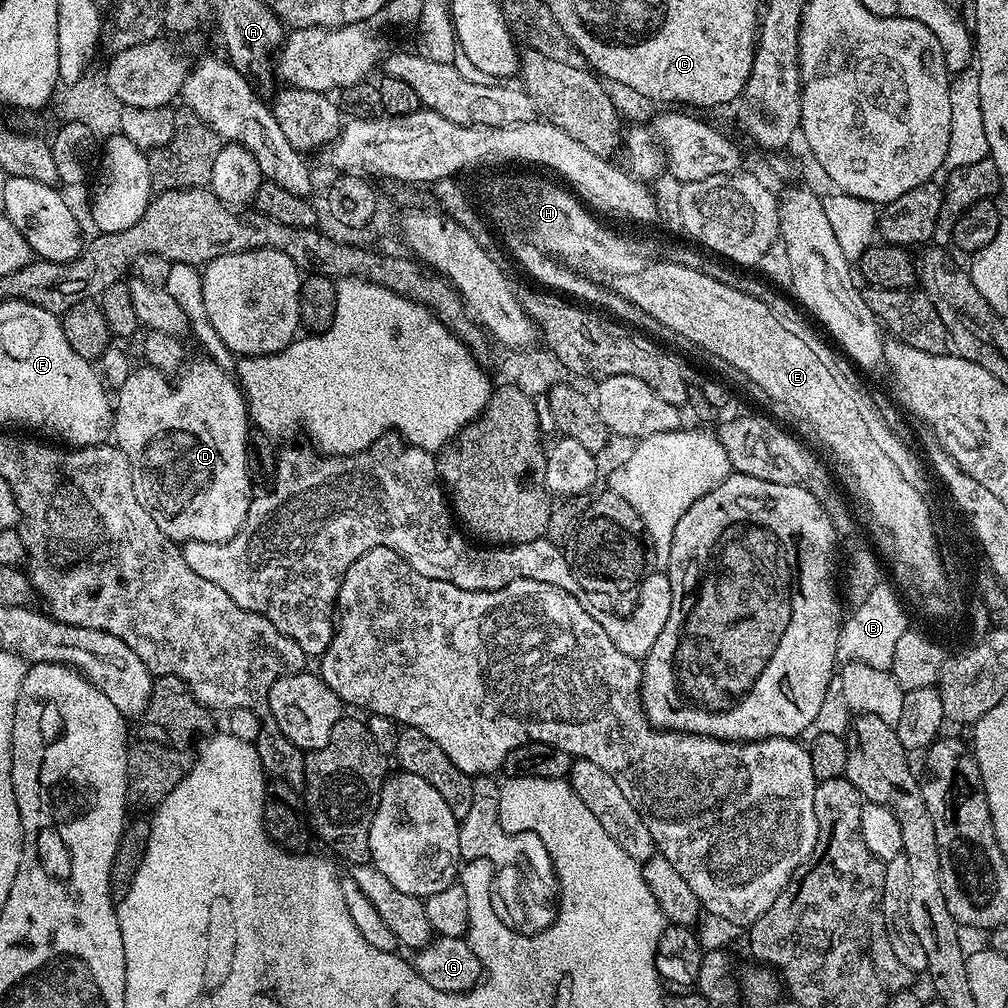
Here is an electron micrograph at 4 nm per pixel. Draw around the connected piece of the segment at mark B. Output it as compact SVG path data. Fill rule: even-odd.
M881 582L870 592L866 602L857 605L852 613L847 613L841 623L838 634L836 659L841 665L862 662L862 666L874 666L874 670L889 671L894 662L894 650L898 647L898 638L909 631L908 616L900 605L900 600Z

